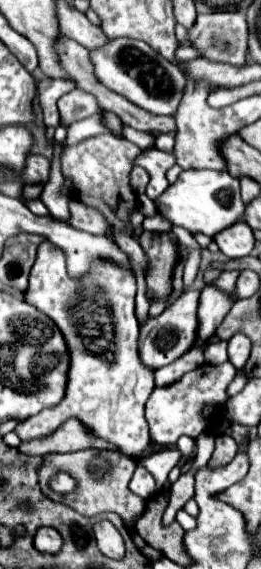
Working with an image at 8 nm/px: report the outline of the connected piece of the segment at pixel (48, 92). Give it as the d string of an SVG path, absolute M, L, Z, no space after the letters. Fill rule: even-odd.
M43 79L39 81L39 105L45 115L45 127L57 127L59 125L59 111L57 111L57 99L71 91L75 85L63 79Z

